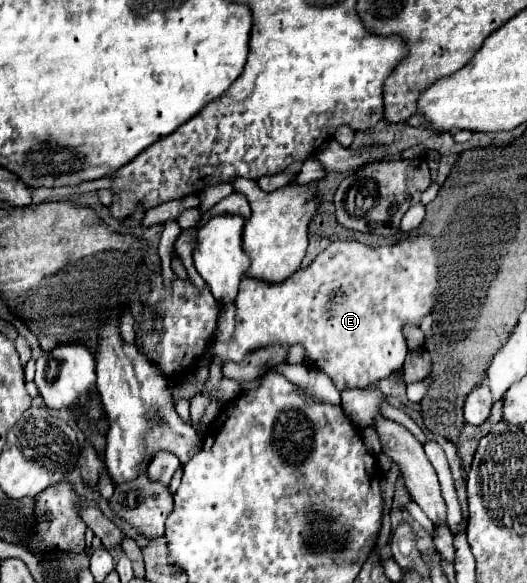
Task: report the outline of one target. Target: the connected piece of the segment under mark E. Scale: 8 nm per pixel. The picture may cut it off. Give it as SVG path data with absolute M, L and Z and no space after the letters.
M431 236L407 238L395 246L381 248L369 248L359 242L331 242L307 268L299 268L283 282L265 282L245 276L233 302L237 308L235 334L229 342L215 342L211 346L211 358L223 366L227 362L241 362L247 352L277 340L287 346L301 342L305 344L305 362L323 370L339 392L365 388L403 366L407 356L407 342L401 332L403 324L419 324L421 318L431 312L437 274L437 248Z

